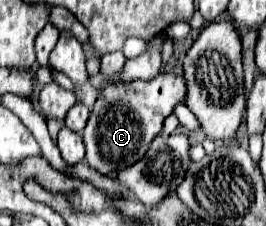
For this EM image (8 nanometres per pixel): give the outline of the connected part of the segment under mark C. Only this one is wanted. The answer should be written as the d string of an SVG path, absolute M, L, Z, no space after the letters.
M159 73L149 81L133 79L127 85L105 87L89 113L89 121L81 135L85 141L85 161L89 167L105 177L113 177L117 169L127 169L127 165L133 165L133 161L145 157L153 137L163 131L165 117L173 113L177 103L185 101L185 93L185 79L173 73Z

